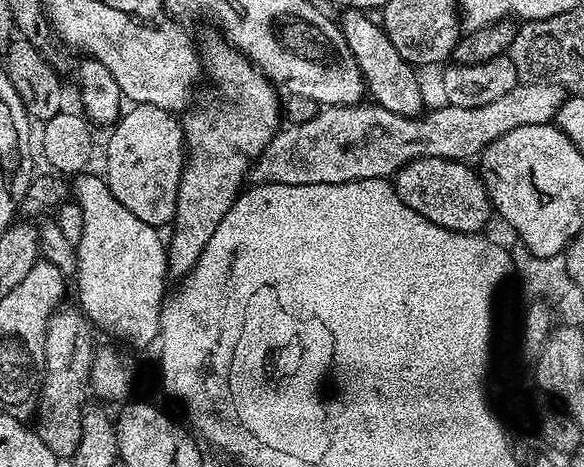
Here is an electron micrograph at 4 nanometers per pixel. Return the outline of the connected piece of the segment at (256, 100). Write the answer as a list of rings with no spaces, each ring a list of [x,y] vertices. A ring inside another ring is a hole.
[[[215,36],[200,42],[200,57],[205,81],[214,85],[215,98],[214,102],[191,105],[180,118],[182,135],[186,141],[186,163],[180,176],[180,188],[176,192],[176,212],[169,227],[171,230],[170,238],[168,234],[166,256],[169,273],[173,277],[175,274],[178,280],[185,279],[194,269],[196,260],[200,260],[200,252],[208,248],[208,240],[212,240],[216,224],[220,224],[220,220],[228,216],[228,208],[232,208],[232,204],[247,185],[250,169],[258,161],[260,152],[264,152],[264,148],[268,148],[268,144],[278,135],[284,118],[279,91],[225,38]]]

